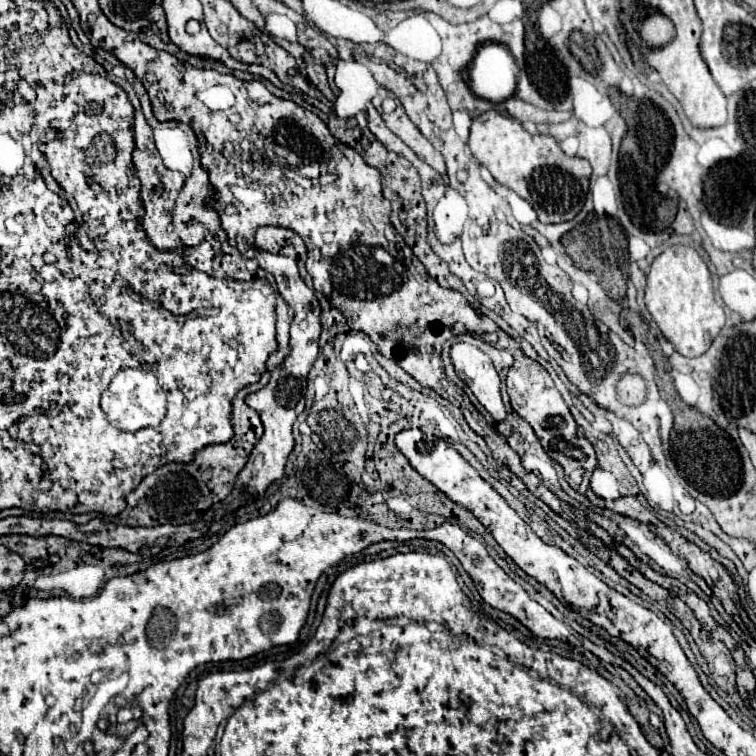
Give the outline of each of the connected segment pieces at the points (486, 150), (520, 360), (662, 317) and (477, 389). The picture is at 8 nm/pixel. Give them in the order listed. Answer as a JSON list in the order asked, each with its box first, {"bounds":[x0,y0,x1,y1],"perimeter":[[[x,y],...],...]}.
[{"bounds":[467,110,591,224],"perimeter":[[[489,110],[473,118],[467,144],[477,162],[481,162],[499,184],[517,192],[535,208],[543,224],[567,222],[581,212],[589,192],[591,166],[585,158],[567,156],[551,136],[529,134],[515,118]]]},{"bounds":[495,328,641,522],"perimeter":[[[501,328],[495,330],[497,334],[497,342],[495,346],[499,350],[509,350],[513,356],[515,356],[515,366],[509,370],[507,374],[507,392],[509,392],[509,398],[511,398],[511,406],[513,410],[535,430],[543,450],[559,464],[563,466],[565,470],[565,480],[569,482],[569,486],[577,492],[581,492],[583,496],[587,496],[591,500],[591,504],[599,506],[599,508],[609,508],[611,512],[617,512],[617,514],[623,514],[623,516],[629,516],[629,518],[635,518],[641,522],[641,502],[633,496],[627,496],[627,498],[619,498],[615,502],[605,502],[601,498],[597,498],[589,486],[589,478],[591,478],[591,472],[595,470],[597,466],[597,458],[595,458],[595,450],[593,446],[581,436],[577,434],[577,426],[575,426],[575,420],[567,408],[567,404],[563,402],[561,394],[557,392],[551,376],[531,358],[527,358],[521,348],[519,348],[519,342],[513,340],[511,336],[507,336]]]},{"bounds":[645,244,725,358],"perimeter":[[[683,244],[669,246],[653,260],[651,272],[647,274],[645,306],[651,312],[663,336],[685,358],[695,358],[705,354],[713,338],[725,326],[725,312],[715,302],[709,268],[691,246],[683,246]]]},{"bounds":[451,342,505,420],"perimeter":[[[457,342],[451,346],[451,360],[459,378],[471,388],[479,404],[493,416],[493,420],[505,418],[505,406],[499,392],[499,374],[491,358],[479,348]]]}]

